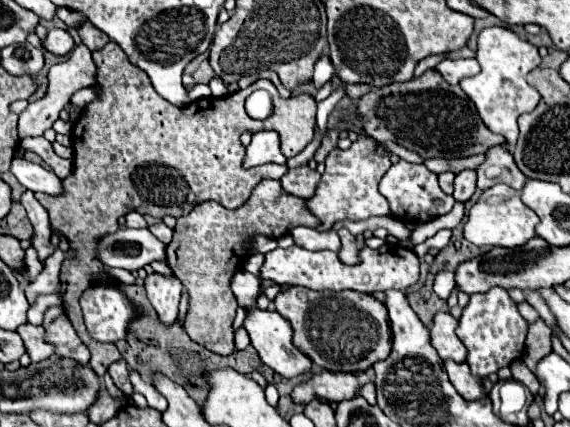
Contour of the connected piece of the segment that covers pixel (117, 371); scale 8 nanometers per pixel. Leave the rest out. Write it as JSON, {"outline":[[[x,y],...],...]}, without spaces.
{"outline":[[[125,360],[115,362],[115,364],[109,366],[107,372],[109,372],[109,376],[113,378],[115,386],[117,386],[125,396],[131,396],[133,386],[131,386],[131,382],[129,382],[129,368],[127,368],[127,362],[125,362]]]}

